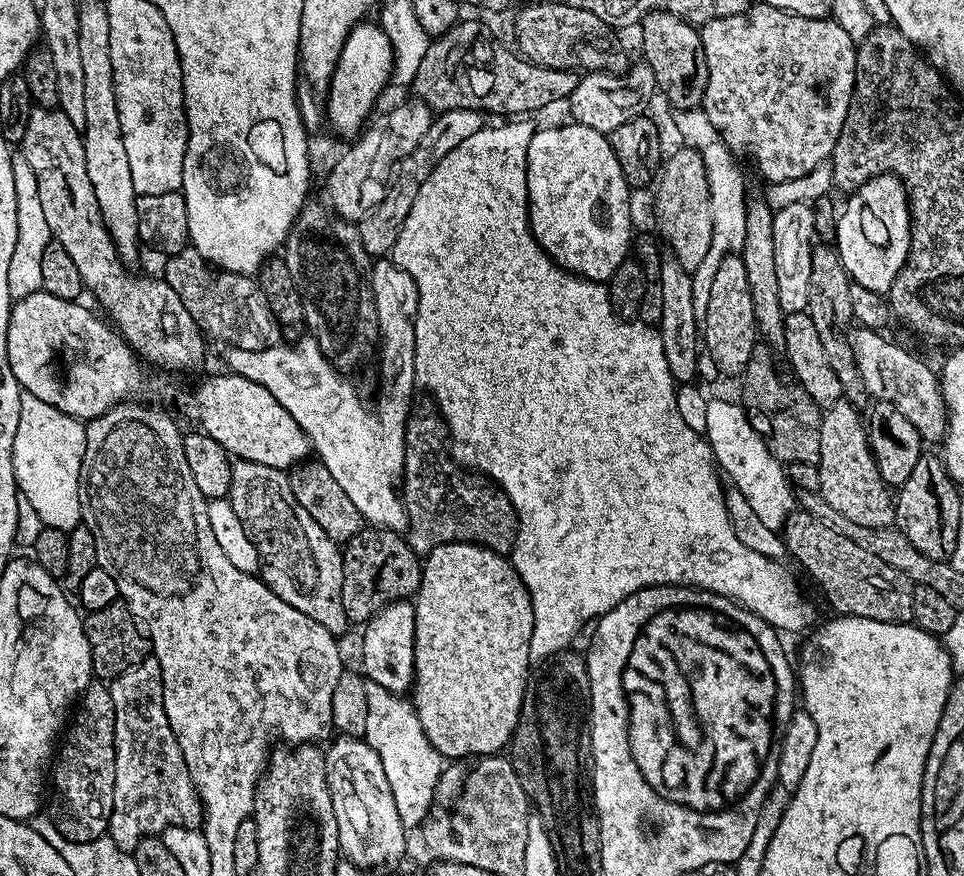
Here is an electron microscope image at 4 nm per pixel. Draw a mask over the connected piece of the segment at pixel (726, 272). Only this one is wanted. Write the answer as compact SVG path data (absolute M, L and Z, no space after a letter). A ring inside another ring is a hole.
M733 254L718 266L714 286L710 286L710 303L702 314L702 348L714 358L721 377L739 377L746 370L757 343L758 329L754 318L754 298L750 298L750 278L746 278L744 259L739 254Z

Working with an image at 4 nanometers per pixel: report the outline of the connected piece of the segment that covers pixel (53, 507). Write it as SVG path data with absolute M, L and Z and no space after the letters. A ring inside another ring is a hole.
M21 391L18 434L14 434L12 465L19 493L37 511L45 527L70 532L81 525L80 471L86 454L85 425L62 414L50 402Z

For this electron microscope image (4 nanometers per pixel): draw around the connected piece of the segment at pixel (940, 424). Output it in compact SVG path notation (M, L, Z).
M853 327L850 332L852 357L856 360L858 374L873 401L885 400L894 405L920 432L925 441L941 435L946 428L944 394L940 390L937 373L924 360L907 352L900 344L887 340L879 331Z

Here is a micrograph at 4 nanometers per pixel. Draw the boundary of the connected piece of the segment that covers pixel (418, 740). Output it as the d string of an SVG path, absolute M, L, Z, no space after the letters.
M366 683L366 730L363 739L382 758L382 770L386 770L390 790L394 790L394 800L405 829L419 829L429 819L428 807L435 796L444 806L455 803L460 796L467 776L467 765L453 761L446 765L448 767L440 775L441 754L430 746L430 738L426 738L422 722L418 722L411 699L386 690L386 686Z

